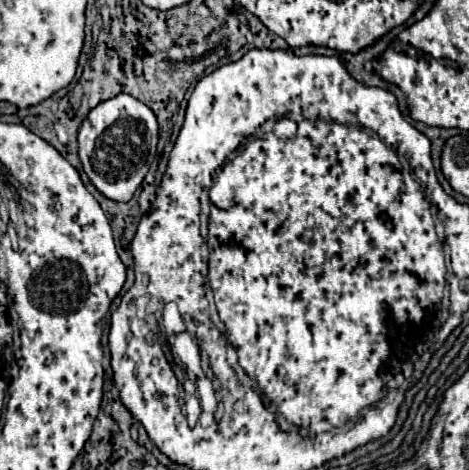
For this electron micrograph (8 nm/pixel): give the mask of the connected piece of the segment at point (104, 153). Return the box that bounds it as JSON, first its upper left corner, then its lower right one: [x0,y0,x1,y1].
[78,94,158,202]

